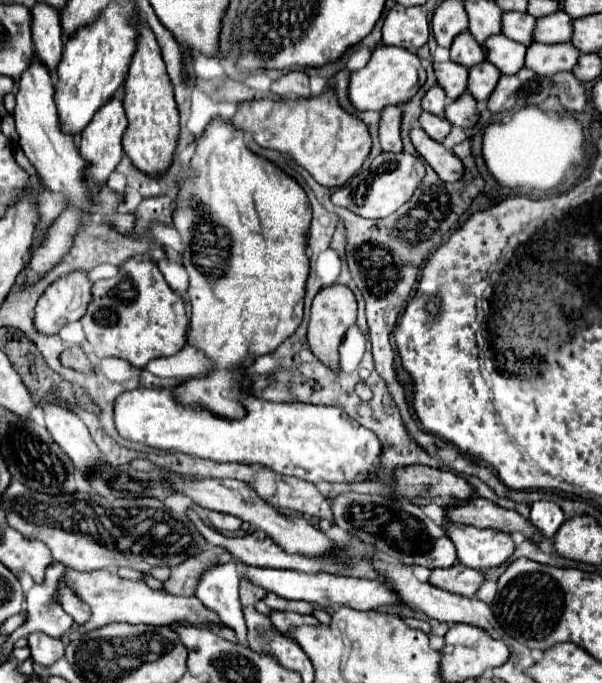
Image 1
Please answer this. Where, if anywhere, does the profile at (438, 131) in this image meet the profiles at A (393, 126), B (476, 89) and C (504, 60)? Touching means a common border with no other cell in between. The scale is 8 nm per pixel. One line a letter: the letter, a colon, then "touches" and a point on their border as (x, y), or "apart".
A: apart
B: apart
C: apart

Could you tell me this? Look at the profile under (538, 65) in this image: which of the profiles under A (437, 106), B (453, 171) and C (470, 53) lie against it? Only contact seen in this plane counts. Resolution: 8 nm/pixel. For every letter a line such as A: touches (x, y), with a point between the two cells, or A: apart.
A: apart
B: apart
C: apart

